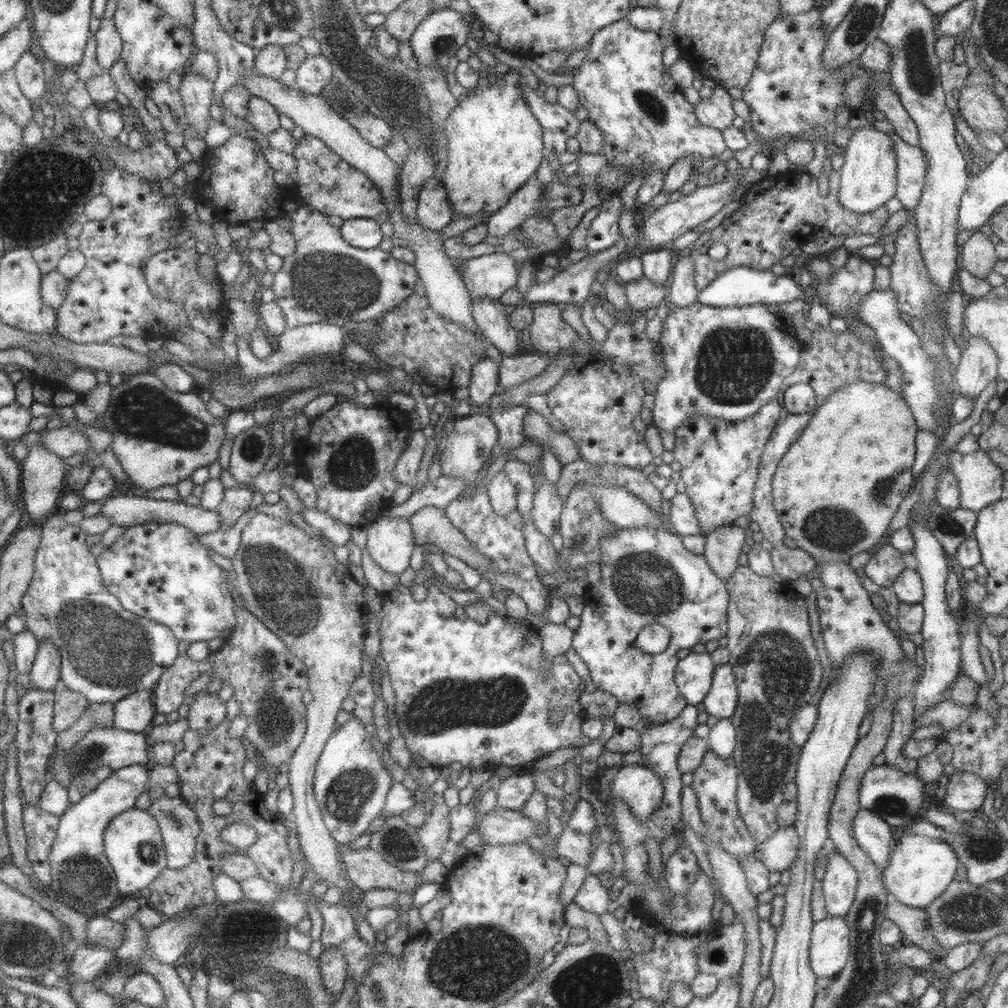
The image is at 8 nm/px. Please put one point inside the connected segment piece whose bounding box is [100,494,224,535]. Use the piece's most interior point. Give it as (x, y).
(123, 510)

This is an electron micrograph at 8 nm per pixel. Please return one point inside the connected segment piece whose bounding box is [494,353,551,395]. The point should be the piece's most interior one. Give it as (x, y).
(513, 370)

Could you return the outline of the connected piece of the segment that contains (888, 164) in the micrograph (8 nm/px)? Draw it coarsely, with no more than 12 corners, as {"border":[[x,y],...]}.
{"border":[[873,125],[851,134],[838,203],[855,214],[896,191],[896,154]]}

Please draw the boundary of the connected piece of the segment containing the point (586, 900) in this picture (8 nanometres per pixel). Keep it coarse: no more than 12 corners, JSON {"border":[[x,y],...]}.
{"border":[[588,874],[572,902],[600,915],[612,909],[607,888]]}

